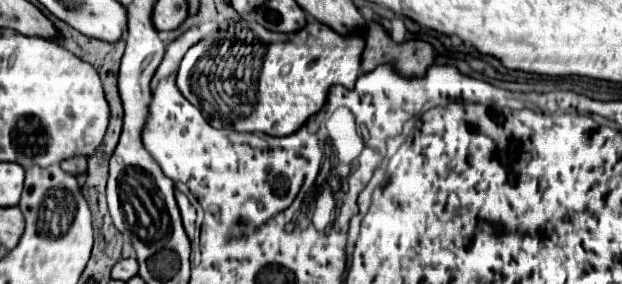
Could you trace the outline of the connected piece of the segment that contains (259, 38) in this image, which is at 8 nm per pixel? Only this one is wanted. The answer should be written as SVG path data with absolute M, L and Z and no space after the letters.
M247 17L233 25L207 33L205 39L193 45L181 61L177 73L177 87L187 101L199 107L201 115L215 129L287 137L295 133L301 125L305 125L309 117L323 109L331 85L343 85L347 89L355 87L363 47L365 37L361 37L359 33L343 37L315 19L309 19L307 27L297 33L281 35L267 31L265 27L259 27L259 23L253 23L253 19Z

